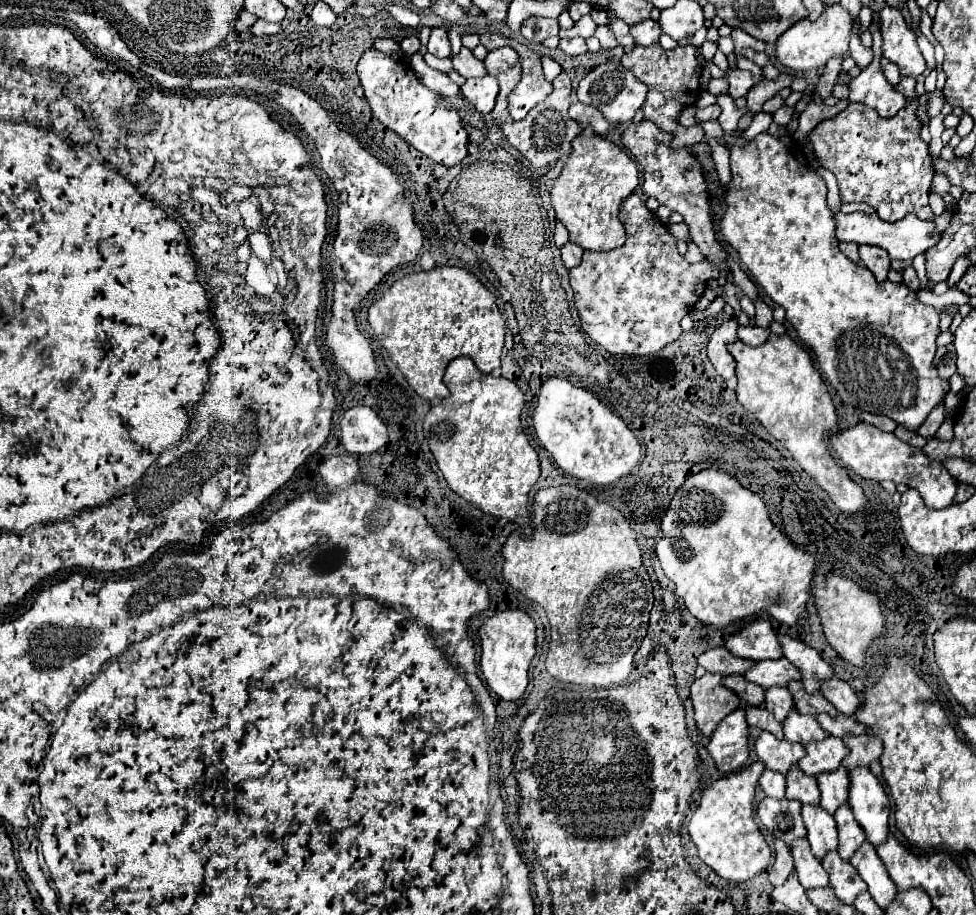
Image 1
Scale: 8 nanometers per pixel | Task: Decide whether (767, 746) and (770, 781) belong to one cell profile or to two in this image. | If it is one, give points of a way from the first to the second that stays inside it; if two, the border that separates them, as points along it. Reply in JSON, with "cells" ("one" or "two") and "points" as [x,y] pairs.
{"cells":"two","points":[[766,768],[770,769],[771,771],[782,773],[786,776]]}

